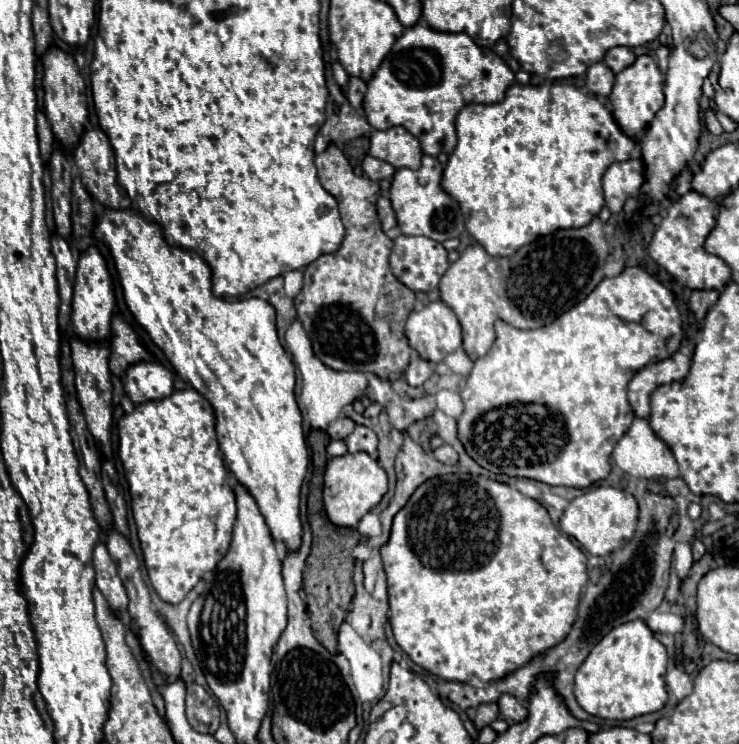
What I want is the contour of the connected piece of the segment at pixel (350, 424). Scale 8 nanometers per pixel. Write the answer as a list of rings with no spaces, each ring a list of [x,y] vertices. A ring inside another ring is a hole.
[[[339,416],[337,420],[333,420],[333,424],[329,424],[327,432],[333,440],[345,440],[355,428],[355,422],[351,418],[345,418],[345,416]]]

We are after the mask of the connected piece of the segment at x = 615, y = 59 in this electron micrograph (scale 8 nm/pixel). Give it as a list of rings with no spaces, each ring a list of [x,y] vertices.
[[[617,46],[617,48],[611,48],[609,52],[605,52],[605,58],[603,62],[617,74],[621,72],[623,68],[627,68],[629,64],[633,64],[635,60],[635,54],[631,48],[625,48],[625,46]]]

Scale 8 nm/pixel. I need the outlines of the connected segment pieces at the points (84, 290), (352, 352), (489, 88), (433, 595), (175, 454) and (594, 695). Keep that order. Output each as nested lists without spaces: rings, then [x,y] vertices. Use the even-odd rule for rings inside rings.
[[[91,246],[77,260],[77,276],[75,276],[73,304],[71,304],[71,322],[73,322],[75,334],[91,342],[107,340],[113,306],[115,306],[115,294],[113,294],[113,282],[111,282],[107,262],[101,256],[101,252],[95,246]]]
[[[329,144],[329,148],[315,158],[315,166],[321,186],[331,196],[335,196],[339,204],[341,220],[345,224],[345,238],[337,252],[321,254],[315,262],[311,262],[305,268],[305,284],[301,292],[295,296],[297,320],[301,322],[303,330],[311,340],[315,356],[327,368],[371,372],[383,380],[393,382],[403,376],[411,356],[411,346],[403,334],[403,326],[407,316],[413,312],[415,292],[409,290],[405,284],[401,284],[389,268],[389,254],[393,248],[393,240],[381,230],[377,218],[375,204],[379,198],[379,184],[365,176],[355,176],[345,154],[335,144]]]
[[[425,22],[407,28],[393,44],[391,52],[367,84],[365,116],[375,130],[393,126],[407,128],[421,142],[423,154],[451,154],[455,136],[455,118],[471,102],[495,104],[505,98],[515,74],[507,62],[489,48],[481,48],[465,34],[445,34],[431,30]]]
[[[461,472],[427,480],[425,484],[421,484],[421,488],[417,488],[417,492],[413,492],[409,504],[405,504],[405,508],[401,508],[401,512],[397,512],[397,516],[393,518],[391,536],[381,546],[381,558],[387,576],[389,624],[395,642],[421,668],[429,670],[431,674],[443,680],[457,680],[457,682],[469,682],[473,678],[479,678],[481,682],[491,682],[495,678],[503,678],[509,672],[515,672],[521,666],[525,666],[533,656],[565,640],[577,618],[577,604],[579,604],[581,590],[587,584],[587,558],[583,556],[581,548],[575,542],[571,542],[571,538],[567,538],[563,532],[555,528],[543,504],[539,504],[529,496],[523,496],[519,490],[509,488],[507,484],[489,480],[485,476],[473,476]]]
[[[185,388],[185,390],[177,390],[173,392],[169,398],[165,400],[153,400],[153,402],[143,402],[137,404],[135,410],[131,414],[125,414],[119,420],[119,458],[123,462],[123,470],[125,470],[125,478],[129,482],[129,494],[131,494],[131,510],[133,510],[133,518],[137,524],[137,534],[139,534],[139,542],[141,542],[141,550],[143,550],[143,560],[145,560],[145,568],[147,568],[147,576],[151,586],[155,588],[155,592],[159,594],[161,600],[169,602],[169,604],[179,604],[187,592],[199,582],[199,578],[213,570],[219,560],[227,554],[229,544],[231,544],[231,532],[233,532],[233,524],[235,524],[235,494],[231,488],[231,482],[227,478],[227,470],[223,466],[223,456],[219,450],[219,442],[217,442],[217,434],[215,434],[215,414],[211,404],[193,388]]]
[[[643,620],[619,624],[593,646],[593,652],[577,670],[575,698],[589,714],[609,720],[631,720],[657,712],[667,702],[665,666],[667,650]]]

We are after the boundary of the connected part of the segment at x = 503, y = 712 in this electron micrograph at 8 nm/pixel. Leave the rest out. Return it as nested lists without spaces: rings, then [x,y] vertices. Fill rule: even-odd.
[[[501,694],[497,700],[499,706],[499,716],[507,722],[507,724],[517,724],[521,720],[527,718],[527,708],[523,702],[519,702],[515,696],[509,694]]]

